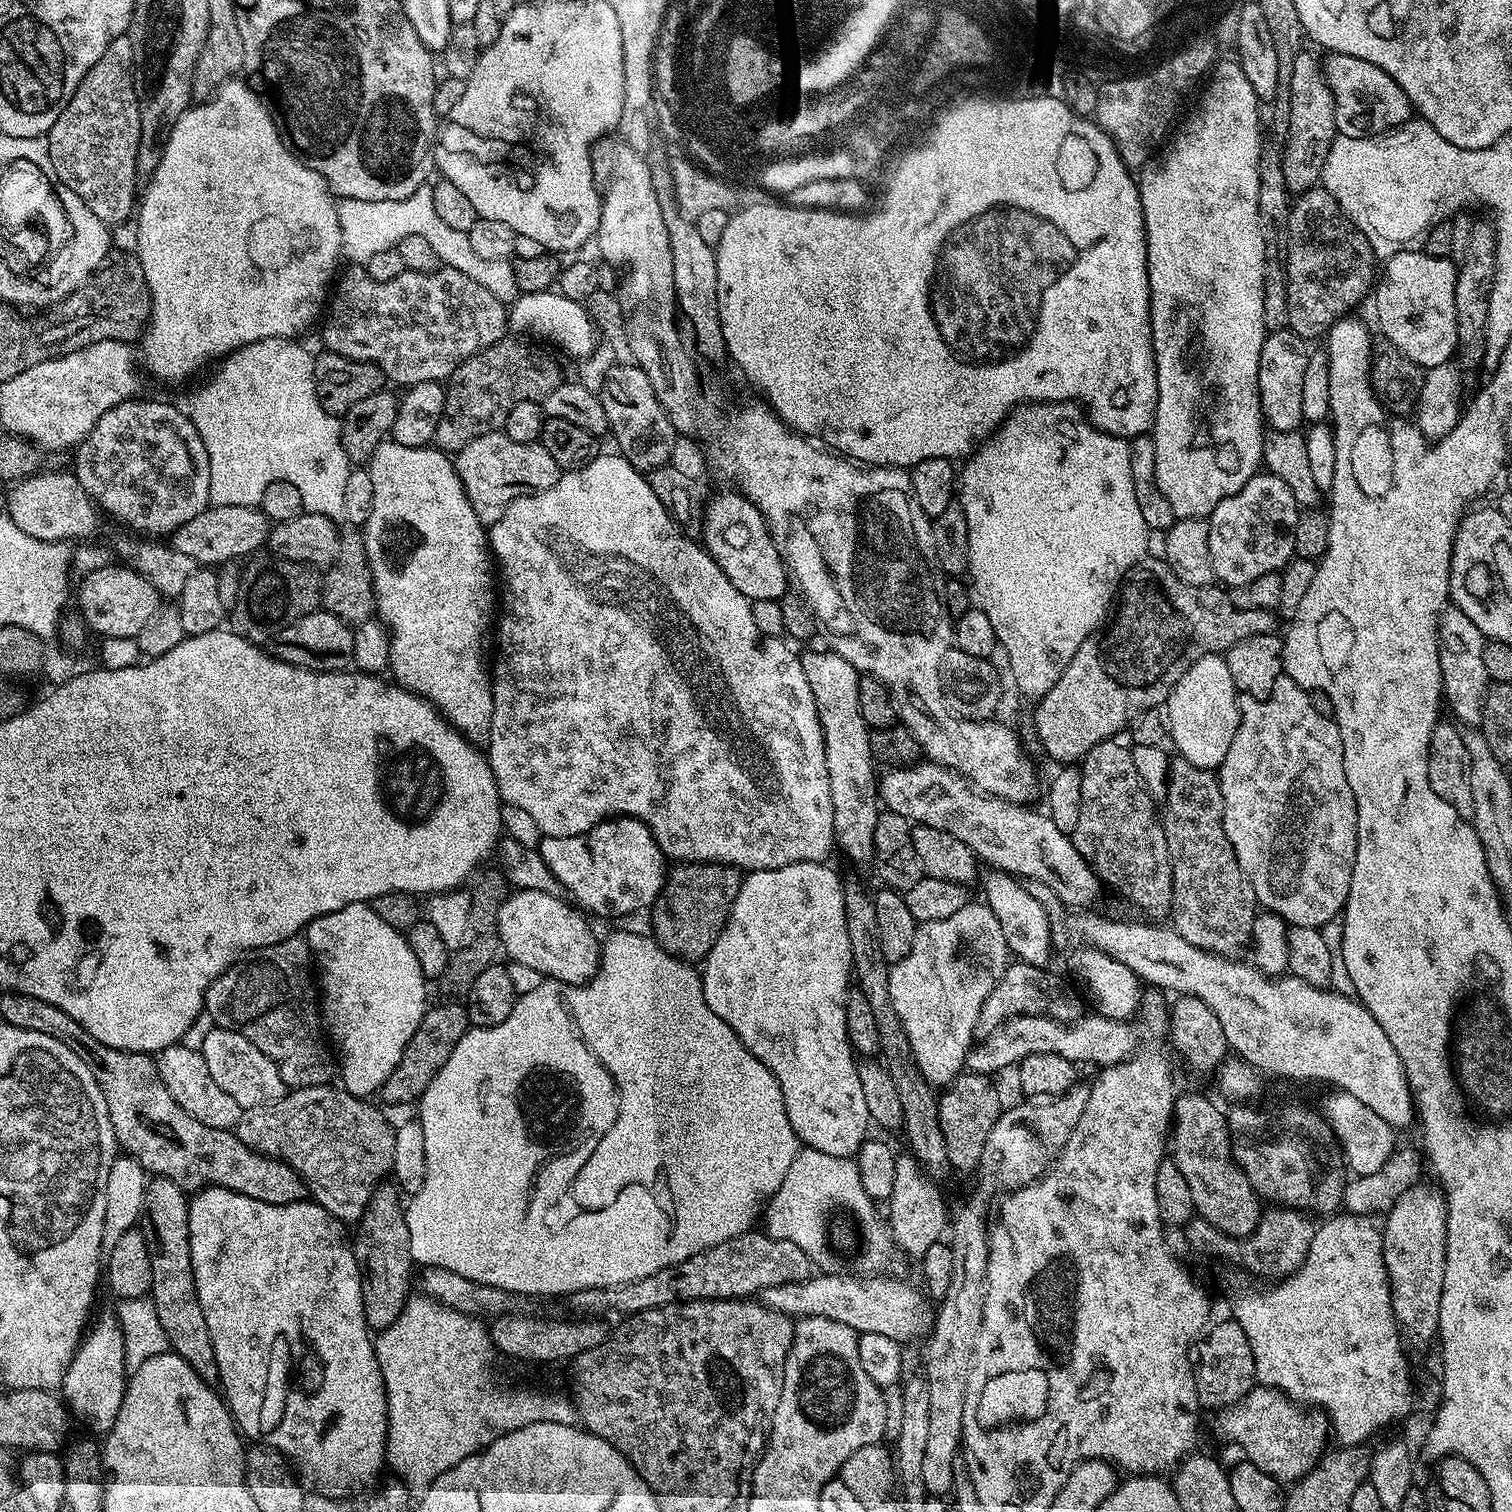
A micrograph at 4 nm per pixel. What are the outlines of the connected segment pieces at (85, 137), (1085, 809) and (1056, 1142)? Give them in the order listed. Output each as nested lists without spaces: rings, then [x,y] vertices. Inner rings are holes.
[[[128,35],[114,38],[114,42],[106,46],[106,54],[102,54],[102,58],[90,66],[86,78],[78,82],[74,98],[70,98],[66,110],[58,114],[58,122],[54,122],[46,137],[54,174],[109,226],[122,223],[128,215],[129,219],[138,200],[136,163],[142,118],[132,77],[133,66],[134,50]]]
[[[1119,739],[1104,740],[1084,755],[1079,765],[1082,774],[1082,814],[1078,814],[1078,826],[1070,833],[1074,846],[1082,858],[1096,871],[1105,885],[1121,892],[1136,908],[1145,912],[1152,922],[1169,915],[1172,910],[1172,859],[1168,849],[1168,835],[1164,832],[1161,813],[1157,801],[1144,791],[1144,784],[1138,778],[1134,767],[1132,748],[1127,743],[1119,744]]]
[[[1077,1082],[1069,1092],[1041,1099],[1044,1100],[1041,1104],[1005,1107],[994,1122],[990,1138],[986,1138],[986,1146],[982,1150],[978,1169],[981,1190],[992,1192],[999,1184],[1004,1190],[1015,1190],[1039,1180],[1068,1145],[1074,1126],[1078,1126],[1078,1118],[1082,1118],[1086,1110],[1086,1102],[1090,1102],[1091,1093],[1087,1083]]]

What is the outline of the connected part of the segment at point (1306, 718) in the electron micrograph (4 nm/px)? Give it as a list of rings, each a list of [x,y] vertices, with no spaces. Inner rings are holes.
[[[1282,675],[1274,682],[1274,690],[1266,697],[1244,696],[1240,700],[1240,725],[1238,734],[1234,734],[1234,742],[1230,742],[1230,750],[1220,764],[1218,775],[1222,802],[1224,803],[1224,829],[1230,846],[1234,846],[1234,854],[1246,874],[1250,878],[1250,886],[1254,886],[1257,905],[1261,909],[1274,912],[1283,917],[1286,924],[1293,928],[1310,926],[1323,929],[1331,920],[1337,919],[1344,911],[1344,903],[1350,894],[1350,874],[1354,870],[1354,854],[1358,838],[1358,810],[1354,802],[1354,790],[1350,790],[1350,782],[1346,782],[1346,766],[1342,750],[1342,734],[1339,723],[1327,711],[1319,712],[1311,700],[1309,689],[1298,686],[1289,676]]]

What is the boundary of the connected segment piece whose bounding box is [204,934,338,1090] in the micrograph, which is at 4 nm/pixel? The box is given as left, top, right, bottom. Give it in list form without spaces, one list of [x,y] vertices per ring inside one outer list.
[[[297,934],[277,944],[247,953],[231,968],[227,968],[206,990],[204,1006],[212,1015],[215,1027],[233,1028],[250,1038],[250,1042],[254,1042],[254,1046],[258,1046],[262,1054],[273,1060],[289,1089],[333,1083],[338,1068],[334,1063],[333,1049],[322,1031],[322,1016],[318,1011],[318,988],[314,983],[314,961],[308,941],[303,935]]]

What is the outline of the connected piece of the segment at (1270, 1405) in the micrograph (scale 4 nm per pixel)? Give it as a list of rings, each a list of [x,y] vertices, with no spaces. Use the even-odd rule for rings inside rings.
[[[1257,1386],[1246,1398],[1223,1409],[1219,1416],[1221,1434],[1233,1440],[1251,1464],[1281,1482],[1302,1479],[1325,1455],[1328,1440],[1330,1444],[1328,1417],[1319,1410],[1305,1410],[1279,1388]]]

